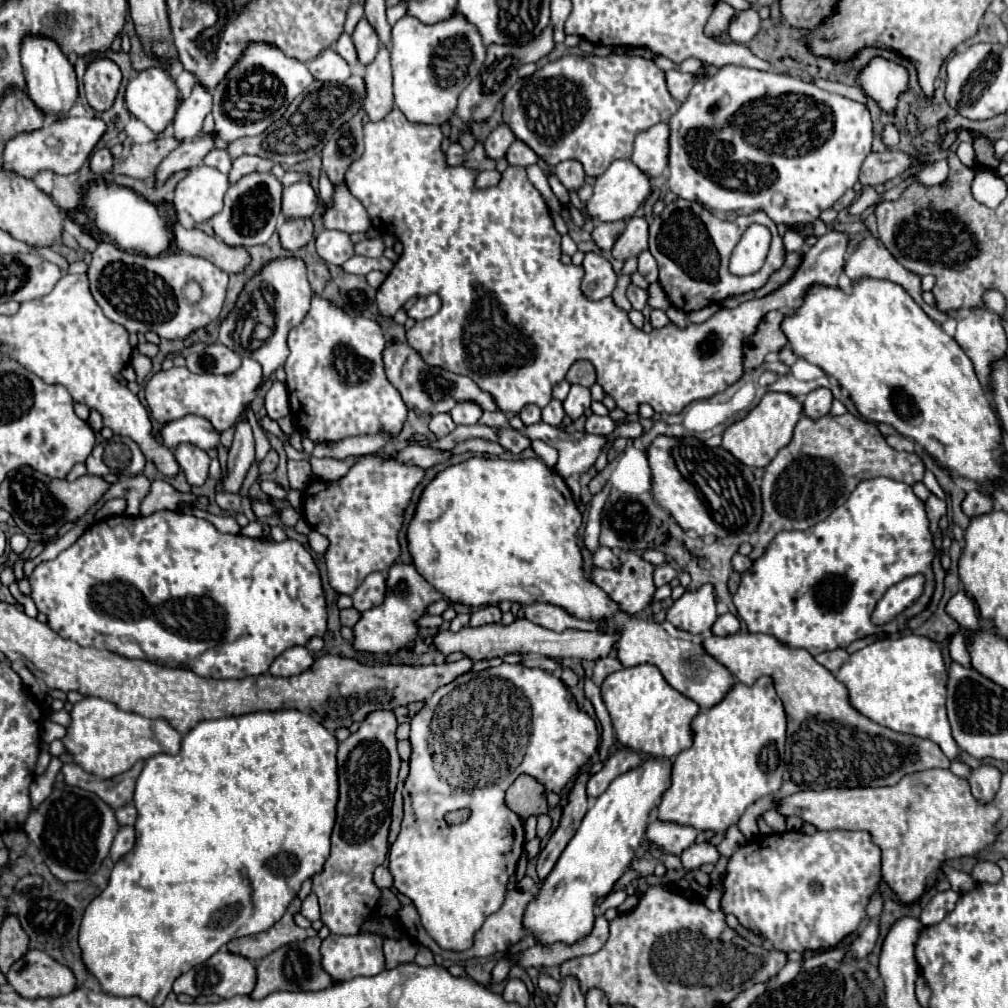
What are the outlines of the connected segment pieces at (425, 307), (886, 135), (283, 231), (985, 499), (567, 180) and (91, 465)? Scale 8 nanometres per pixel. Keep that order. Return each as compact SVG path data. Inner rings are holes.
M429 295L429 297L417 299L417 303L407 311L407 315L415 321L423 321L423 319L435 315L439 309L441 309L441 299L437 295Z
M887 125L883 129L883 143L887 147L897 147L899 145L899 131L897 131L895 125Z
M297 219L297 221L279 221L277 225L281 247L287 251L299 251L307 245L309 239L313 239L313 221L311 219Z
M979 489L969 491L969 493L965 495L963 503L961 503L961 509L963 509L963 513L965 513L969 519L973 519L973 517L977 517L977 515L989 513L991 507L993 507L993 499L991 499L989 495L981 493Z
M563 161L555 169L557 179L565 185L567 191L579 191L585 185L585 173L579 161Z
M97 445L97 447L93 449L93 453L87 457L85 465L87 465L89 475L103 477L113 472L103 461L103 445Z

